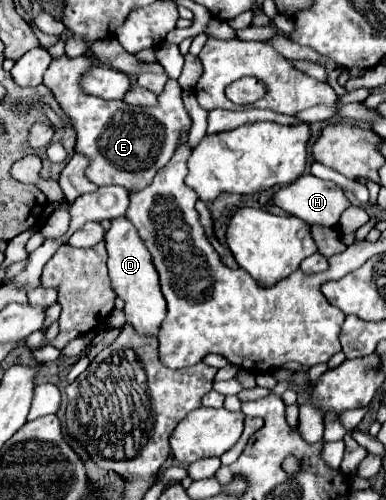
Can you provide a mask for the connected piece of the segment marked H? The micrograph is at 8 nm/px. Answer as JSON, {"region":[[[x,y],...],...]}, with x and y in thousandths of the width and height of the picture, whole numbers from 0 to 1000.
{"region":[[[788,346],[782,354],[772,354],[762,366],[731,374],[710,394],[705,402],[731,414],[736,422],[746,422],[751,430],[767,430],[777,438],[788,438],[798,450],[839,450],[839,454],[865,454],[876,450],[881,442],[881,430],[907,414],[907,402],[902,394],[891,390],[886,374],[876,374],[870,366],[855,366],[855,362],[839,362],[839,358],[824,358],[803,346]]]}

